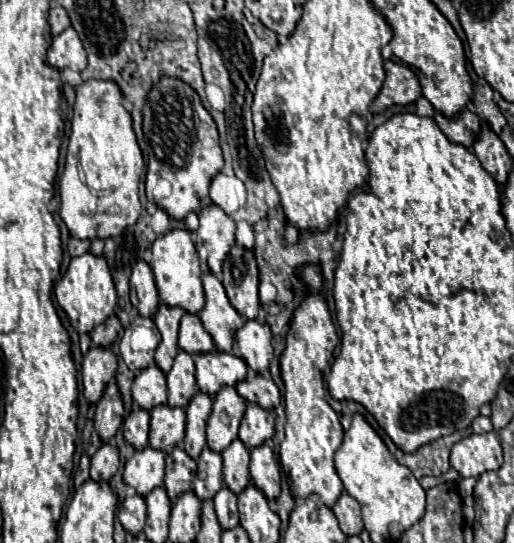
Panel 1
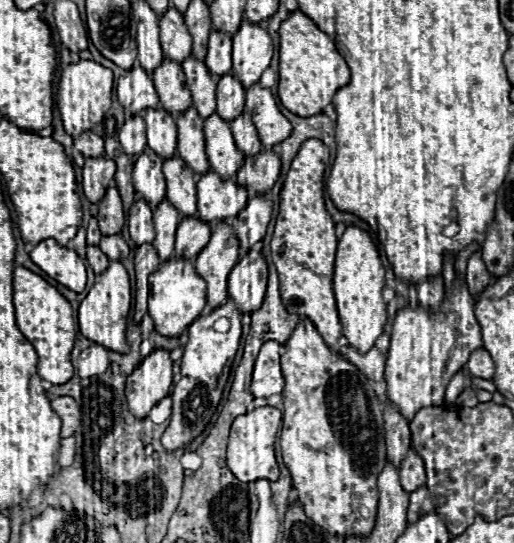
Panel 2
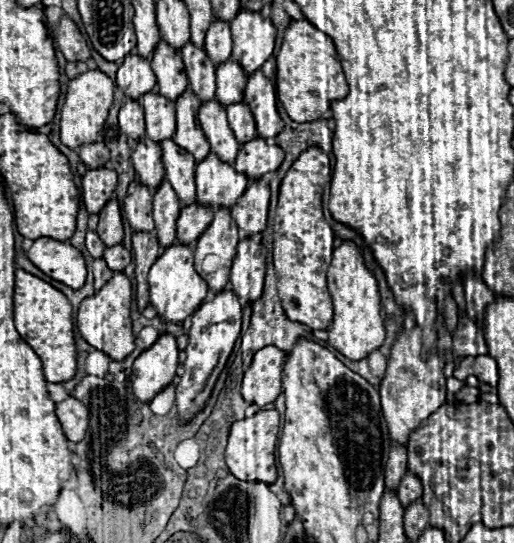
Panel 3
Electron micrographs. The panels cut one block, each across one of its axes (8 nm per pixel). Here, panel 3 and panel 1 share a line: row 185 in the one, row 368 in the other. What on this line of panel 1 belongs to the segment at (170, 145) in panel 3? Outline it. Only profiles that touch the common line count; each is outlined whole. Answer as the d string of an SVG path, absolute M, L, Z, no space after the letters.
M180 350L166 378L168 378L168 404L178 404L180 408L186 408L186 400L190 400L194 392L198 392L192 356Z

